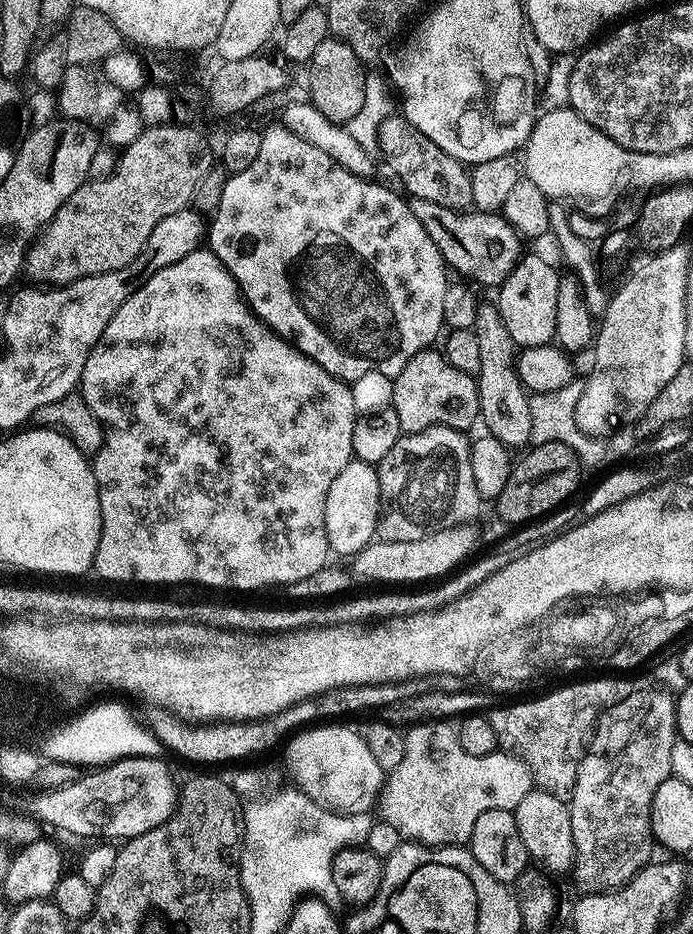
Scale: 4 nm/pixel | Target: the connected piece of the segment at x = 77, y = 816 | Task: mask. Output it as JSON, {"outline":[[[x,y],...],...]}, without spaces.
{"outline":[[[133,756],[97,767],[74,782],[38,793],[29,802],[27,811],[41,825],[61,828],[72,836],[96,836],[92,838],[104,842],[133,840],[138,834],[146,834],[146,830],[154,830],[154,826],[166,822],[176,808],[177,785],[172,785],[171,774],[160,762],[156,758]]]}

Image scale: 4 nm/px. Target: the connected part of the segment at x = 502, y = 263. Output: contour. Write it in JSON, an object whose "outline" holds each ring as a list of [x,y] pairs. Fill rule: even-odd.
{"outline":[[[417,196],[411,197],[408,205],[414,218],[422,222],[422,230],[426,230],[426,234],[430,234],[430,239],[434,241],[434,246],[438,246],[445,265],[455,275],[457,272],[458,275],[473,280],[468,281],[473,285],[503,284],[504,279],[512,273],[520,260],[522,238],[510,227],[503,215],[477,210],[471,214],[461,214],[446,206],[438,206],[438,202],[426,202],[426,198]],[[472,214],[473,216],[468,216]]]}

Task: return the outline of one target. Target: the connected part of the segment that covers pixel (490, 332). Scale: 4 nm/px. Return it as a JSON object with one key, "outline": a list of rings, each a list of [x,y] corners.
{"outline":[[[481,306],[474,331],[478,338],[478,359],[482,361],[480,371],[475,375],[480,399],[480,420],[488,427],[485,428],[487,435],[498,438],[498,442],[502,442],[509,450],[523,449],[532,439],[532,419],[528,405],[530,396],[520,375],[516,373],[518,349],[510,338],[510,330],[506,330],[502,322],[499,307]]]}

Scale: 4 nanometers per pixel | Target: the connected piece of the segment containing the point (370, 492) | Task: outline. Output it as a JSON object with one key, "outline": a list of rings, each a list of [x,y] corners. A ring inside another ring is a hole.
{"outline":[[[353,458],[334,478],[326,494],[326,536],[328,547],[345,558],[351,558],[373,543],[378,536],[378,525],[382,515],[380,506],[380,473],[375,467]]]}

